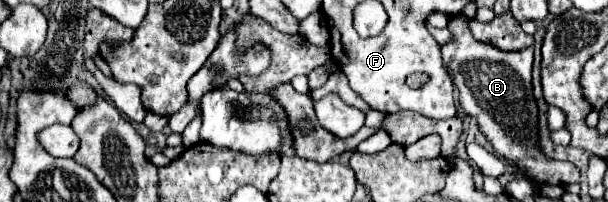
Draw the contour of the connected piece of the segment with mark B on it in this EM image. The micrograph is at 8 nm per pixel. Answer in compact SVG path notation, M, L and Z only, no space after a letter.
M458 16L448 24L452 32L452 40L442 46L442 60L452 76L454 86L460 92L460 102L466 114L476 116L480 130L486 134L488 142L492 142L494 150L514 160L518 166L526 168L526 174L508 174L498 178L502 186L506 186L514 178L530 178L534 184L554 184L568 186L580 180L580 170L570 162L548 160L538 148L538 132L536 132L536 116L538 108L532 96L532 48L520 52L502 52L490 44L474 40L470 34L466 16Z

